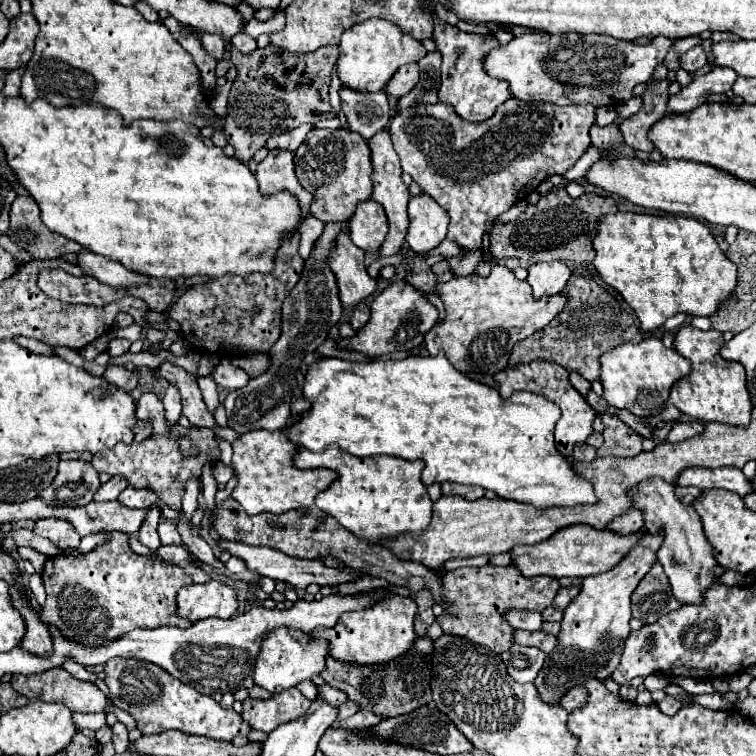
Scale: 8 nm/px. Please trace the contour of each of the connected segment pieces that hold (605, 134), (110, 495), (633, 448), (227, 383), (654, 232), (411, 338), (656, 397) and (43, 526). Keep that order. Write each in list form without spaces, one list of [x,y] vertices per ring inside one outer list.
[[[594,124],[590,128],[590,138],[592,138],[592,146],[606,152],[606,156],[604,156],[606,160],[616,160],[616,158],[622,158],[622,156],[634,158],[634,154],[636,154],[628,144],[624,144],[624,138],[622,138],[616,124],[610,124],[610,126],[604,126],[604,128]]]
[[[112,476],[106,484],[102,484],[96,494],[94,500],[116,500],[118,494],[128,486],[128,482],[122,476]]]
[[[602,414],[604,444],[598,448],[598,456],[636,456],[642,450],[640,436],[620,422],[612,414]]]
[[[222,360],[222,362],[212,370],[210,378],[212,378],[218,386],[222,386],[222,388],[226,388],[226,390],[244,388],[246,382],[248,382],[248,374],[246,374],[242,368],[230,364],[228,360]]]
[[[616,212],[606,214],[598,222],[598,234],[592,240],[596,258],[594,268],[602,276],[606,284],[620,292],[620,296],[628,302],[628,306],[636,312],[640,320],[640,328],[644,332],[654,332],[668,318],[676,314],[686,316],[712,316],[724,298],[732,296],[736,288],[736,264],[732,264],[726,254],[720,250],[710,228],[696,220],[684,216],[654,216],[654,214],[632,214],[632,212]]]
[[[396,280],[374,298],[372,316],[370,316],[368,326],[358,330],[354,338],[342,340],[340,348],[358,350],[358,352],[364,352],[368,356],[406,352],[414,346],[420,346],[424,342],[424,334],[432,326],[436,326],[436,322],[438,322],[438,310],[436,310],[436,306],[432,306],[428,302],[426,294],[418,288],[414,288],[406,280]]]
[[[646,338],[640,344],[624,344],[600,356],[600,380],[604,386],[604,400],[610,406],[626,408],[636,416],[660,416],[668,406],[668,394],[676,380],[682,380],[690,374],[690,362],[680,356],[674,348],[666,348],[658,338]]]
[[[56,518],[38,520],[36,526],[34,526],[34,532],[48,538],[48,540],[52,540],[62,550],[80,546],[80,536],[76,534],[74,526],[68,520],[56,520]]]

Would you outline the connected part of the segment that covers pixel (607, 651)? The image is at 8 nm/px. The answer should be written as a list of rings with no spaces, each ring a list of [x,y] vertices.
[[[644,534],[644,538],[628,552],[628,556],[614,566],[614,570],[584,578],[580,594],[564,610],[558,644],[546,656],[544,670],[540,670],[534,680],[538,694],[546,704],[560,704],[560,698],[570,688],[580,686],[586,680],[600,678],[604,682],[618,666],[624,640],[630,634],[630,596],[656,562],[656,550],[660,548],[660,542],[660,534]]]

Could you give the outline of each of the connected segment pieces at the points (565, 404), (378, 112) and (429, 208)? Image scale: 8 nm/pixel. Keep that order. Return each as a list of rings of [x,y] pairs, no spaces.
[[[544,360],[530,362],[530,364],[520,364],[520,366],[506,368],[506,370],[498,372],[498,374],[494,374],[494,380],[498,384],[498,392],[500,392],[502,398],[510,398],[514,392],[526,390],[526,392],[534,392],[534,394],[540,394],[540,396],[552,400],[562,410],[562,416],[556,422],[554,436],[556,436],[556,446],[558,446],[560,454],[564,454],[566,458],[572,456],[572,450],[574,450],[576,444],[584,444],[586,438],[594,432],[592,430],[592,420],[596,418],[596,412],[574,390],[574,386],[568,380],[568,372],[560,364],[556,364],[556,362],[544,362]]]
[[[342,88],[340,98],[348,128],[358,132],[364,140],[370,140],[390,124],[390,106],[384,92],[356,92]]]
[[[428,194],[412,196],[408,202],[408,216],[410,226],[406,234],[406,242],[416,254],[424,254],[436,248],[448,230],[448,212],[428,198]]]

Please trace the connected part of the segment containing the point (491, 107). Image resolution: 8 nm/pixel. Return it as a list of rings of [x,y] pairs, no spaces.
[[[436,22],[434,42],[442,54],[442,78],[440,78],[442,84],[438,90],[438,98],[440,102],[454,106],[454,110],[464,120],[472,120],[472,122],[486,120],[496,112],[496,108],[502,102],[506,102],[512,96],[504,80],[492,78],[484,70],[484,58],[488,50],[498,46],[498,40],[494,34],[470,34],[470,32],[458,30],[456,26]]]

